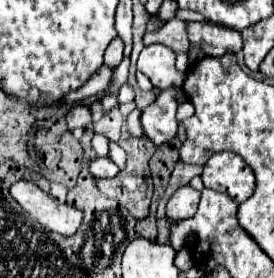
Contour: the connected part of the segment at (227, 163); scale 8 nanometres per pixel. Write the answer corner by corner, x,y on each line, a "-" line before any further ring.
234,152
214,154
202,172
202,182
206,188
224,192
236,202
244,202
254,194
256,178
252,168

